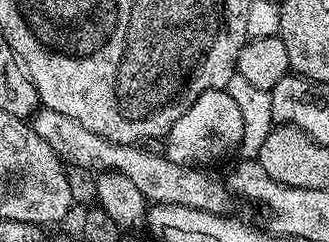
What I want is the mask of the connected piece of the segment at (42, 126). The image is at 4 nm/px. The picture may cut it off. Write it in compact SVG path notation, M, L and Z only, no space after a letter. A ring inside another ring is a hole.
M47 109L36 111L30 119L30 126L34 133L38 133L38 137L42 137L42 141L46 141L46 145L50 145L50 149L54 149L54 153L65 164L87 167L93 173L103 170L122 173L126 177L130 177L130 181L134 181L134 185L138 185L138 189L149 204L186 205L190 209L198 209L215 215L223 215L229 210L227 207L230 192L225 180L207 175L209 173L207 170L174 164L167 159L164 153L155 155L148 152L144 145L111 143L98 137L98 133L90 133L90 129L86 129L86 125L78 125L78 121Z

